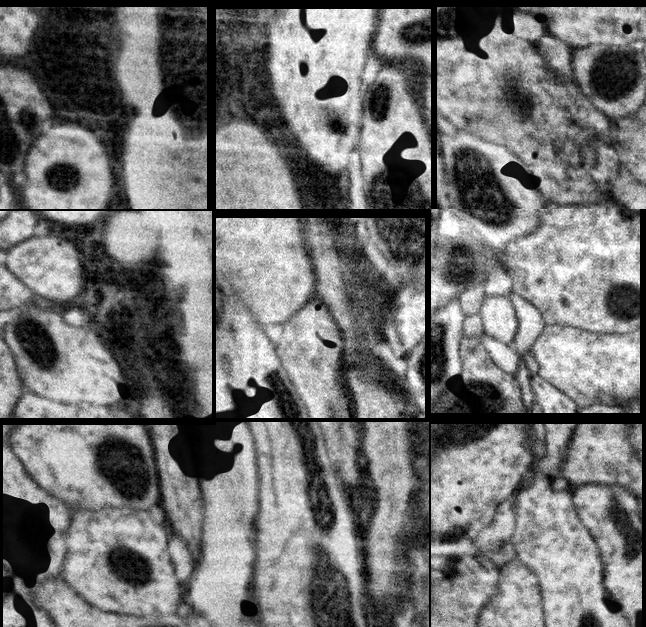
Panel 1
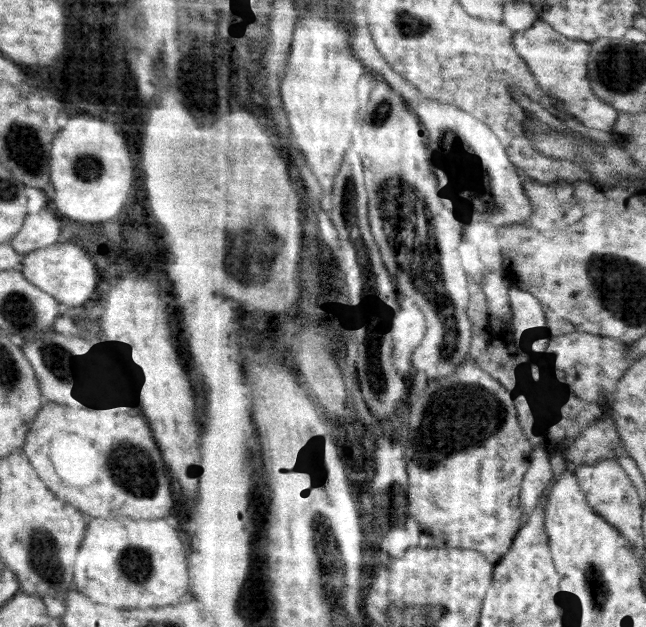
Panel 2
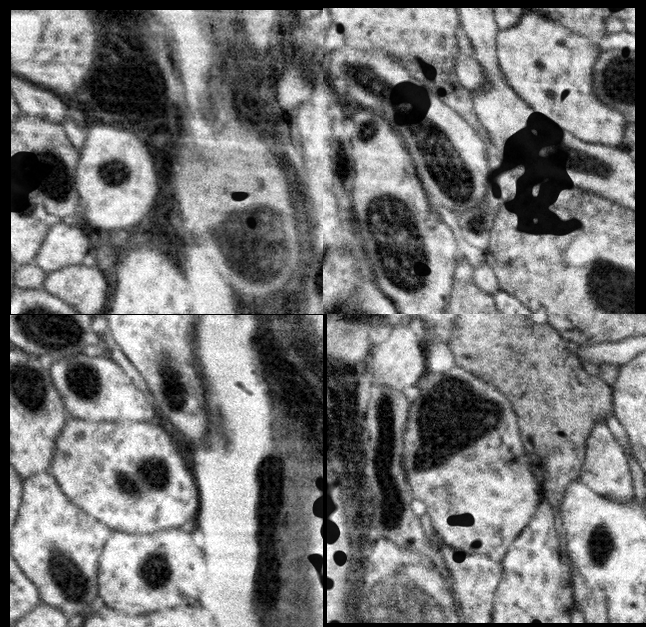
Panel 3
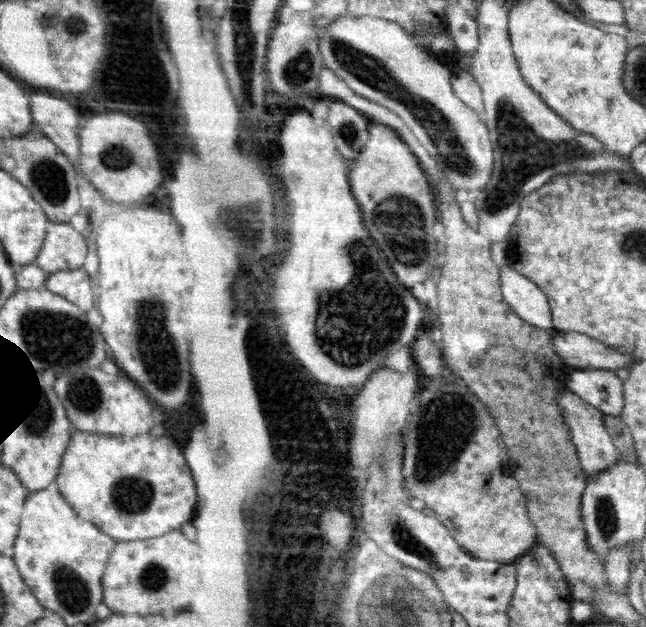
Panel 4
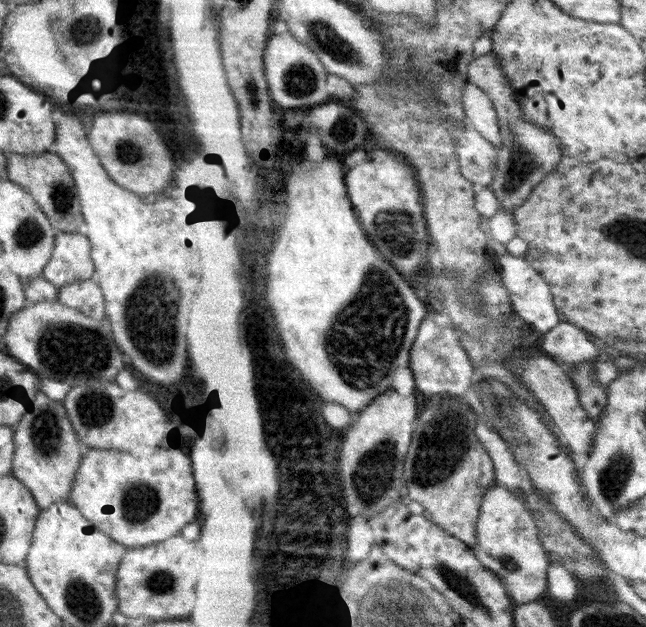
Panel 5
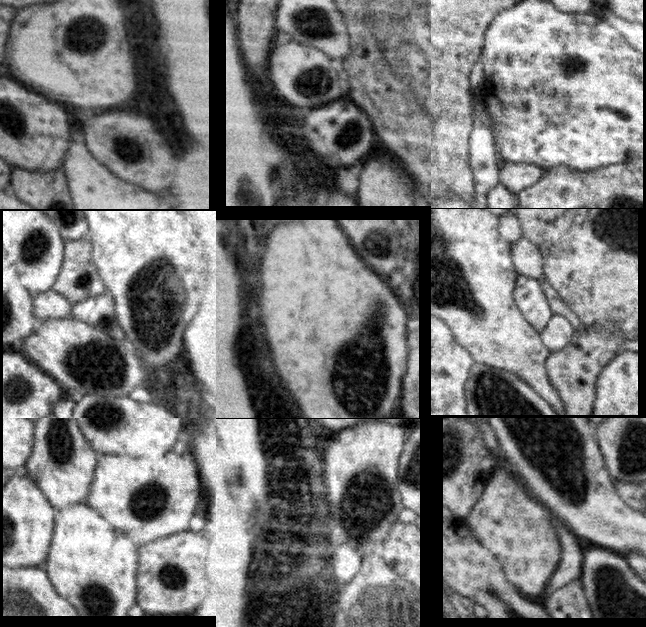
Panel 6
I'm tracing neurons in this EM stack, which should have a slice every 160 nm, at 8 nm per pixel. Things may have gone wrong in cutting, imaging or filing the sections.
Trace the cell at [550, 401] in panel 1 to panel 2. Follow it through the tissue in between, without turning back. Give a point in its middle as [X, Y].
[601, 596]

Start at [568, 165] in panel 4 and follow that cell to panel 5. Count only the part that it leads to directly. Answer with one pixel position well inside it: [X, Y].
[528, 153]

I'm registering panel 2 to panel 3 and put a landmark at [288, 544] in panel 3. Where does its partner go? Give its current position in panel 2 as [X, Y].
[278, 543]

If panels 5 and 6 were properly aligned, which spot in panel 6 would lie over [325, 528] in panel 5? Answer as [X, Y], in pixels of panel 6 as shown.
[314, 529]

